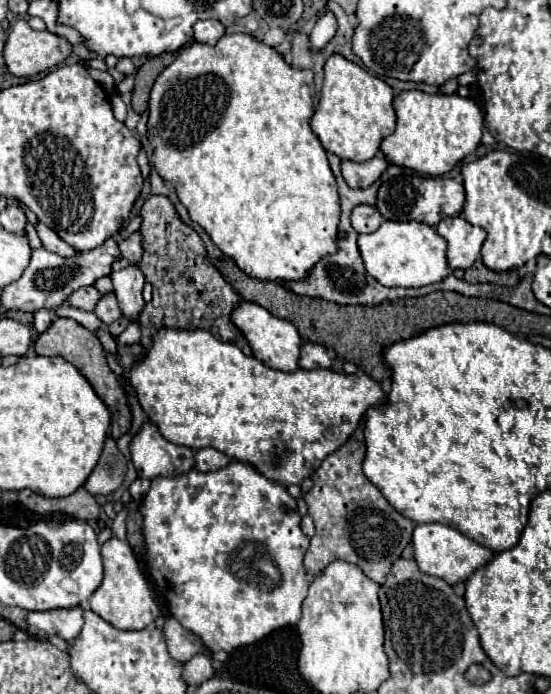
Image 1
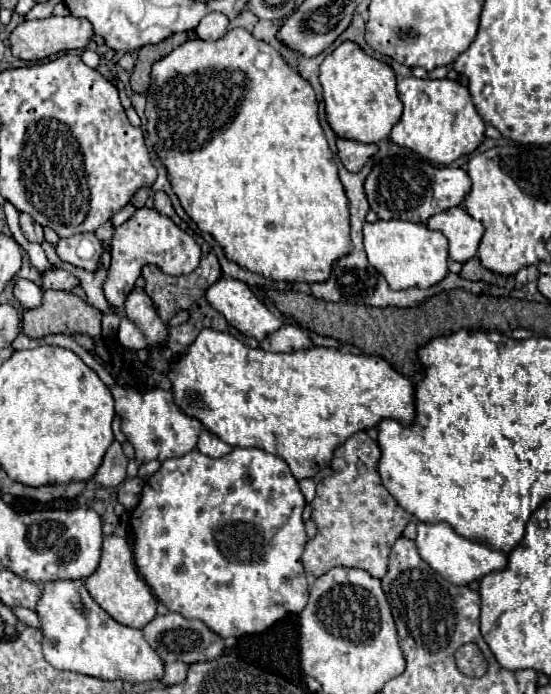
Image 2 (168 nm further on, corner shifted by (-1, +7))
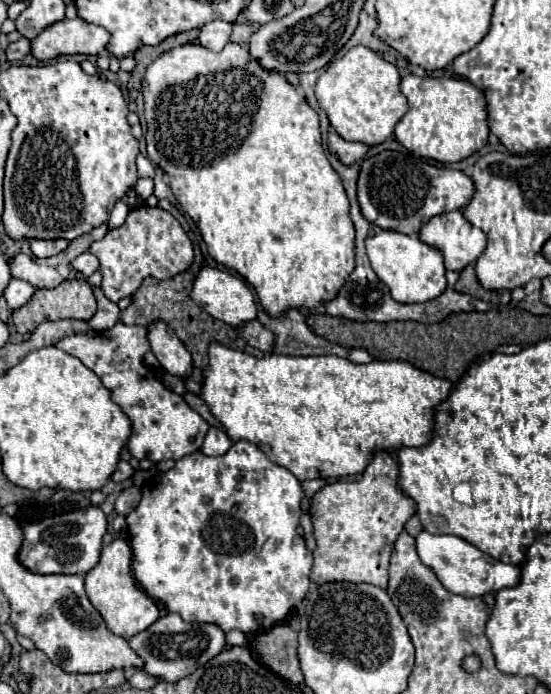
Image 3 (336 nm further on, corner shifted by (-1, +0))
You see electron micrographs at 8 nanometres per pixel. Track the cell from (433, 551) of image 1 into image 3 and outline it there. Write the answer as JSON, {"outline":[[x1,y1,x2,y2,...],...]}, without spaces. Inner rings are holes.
{"outline":[[422,531,416,537,418,555,424,565,436,571,442,585,462,597,482,597,486,593,496,593,506,587,514,587,520,581,520,567,502,563,498,559,492,559,490,555,484,555,478,547,472,543,456,537,456,535,442,535,442,533,428,533]]}

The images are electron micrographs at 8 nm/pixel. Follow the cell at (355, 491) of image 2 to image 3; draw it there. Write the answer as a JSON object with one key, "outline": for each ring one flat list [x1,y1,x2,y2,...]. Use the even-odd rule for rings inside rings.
{"outline":[[378,451,362,479,330,483,314,493,310,519,314,525,316,551,310,579,316,585,348,581,386,589,394,541,416,511,414,499,398,489,398,475,398,461,390,453]]}

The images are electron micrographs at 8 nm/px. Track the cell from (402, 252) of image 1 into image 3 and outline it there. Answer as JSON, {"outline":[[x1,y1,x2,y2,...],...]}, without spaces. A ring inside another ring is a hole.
{"outline":[[380,231,366,239,366,255,372,263,374,273,380,281,388,285,392,299,398,303,432,301,446,289,446,269,442,253,414,235,404,235,398,231]]}

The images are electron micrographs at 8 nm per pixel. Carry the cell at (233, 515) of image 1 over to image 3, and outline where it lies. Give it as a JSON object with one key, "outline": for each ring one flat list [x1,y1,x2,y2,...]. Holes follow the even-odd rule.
{"outline":[[250,441,232,443,232,447,220,457,208,457,202,453,184,455,180,461,176,461,176,465,170,471,154,475,142,487,142,499,140,499,138,507,126,517,130,547,134,553,134,557,132,557,134,579,154,601,160,601,162,605,166,605,168,611,178,613,188,623,194,623,194,621,196,623,216,623,226,633,232,629,240,629,244,635,256,635,260,631,266,631,272,625,284,621,288,617,288,613,308,593,308,585,310,585,308,575,312,569,312,553,306,549,304,539,296,533,296,527,300,523,300,501,302,501,302,497,304,497,304,491,302,491,300,481,288,469,272,463,262,453,262,449]]}

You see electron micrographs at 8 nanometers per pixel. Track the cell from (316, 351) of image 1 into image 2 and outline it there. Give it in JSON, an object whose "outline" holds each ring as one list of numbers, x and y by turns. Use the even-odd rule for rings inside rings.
{"outline":[[286,324,278,332,270,334,260,346,268,352,292,354,292,352,298,352,300,348,310,348,312,342,310,342,310,334,306,330,300,330,298,326]]}

